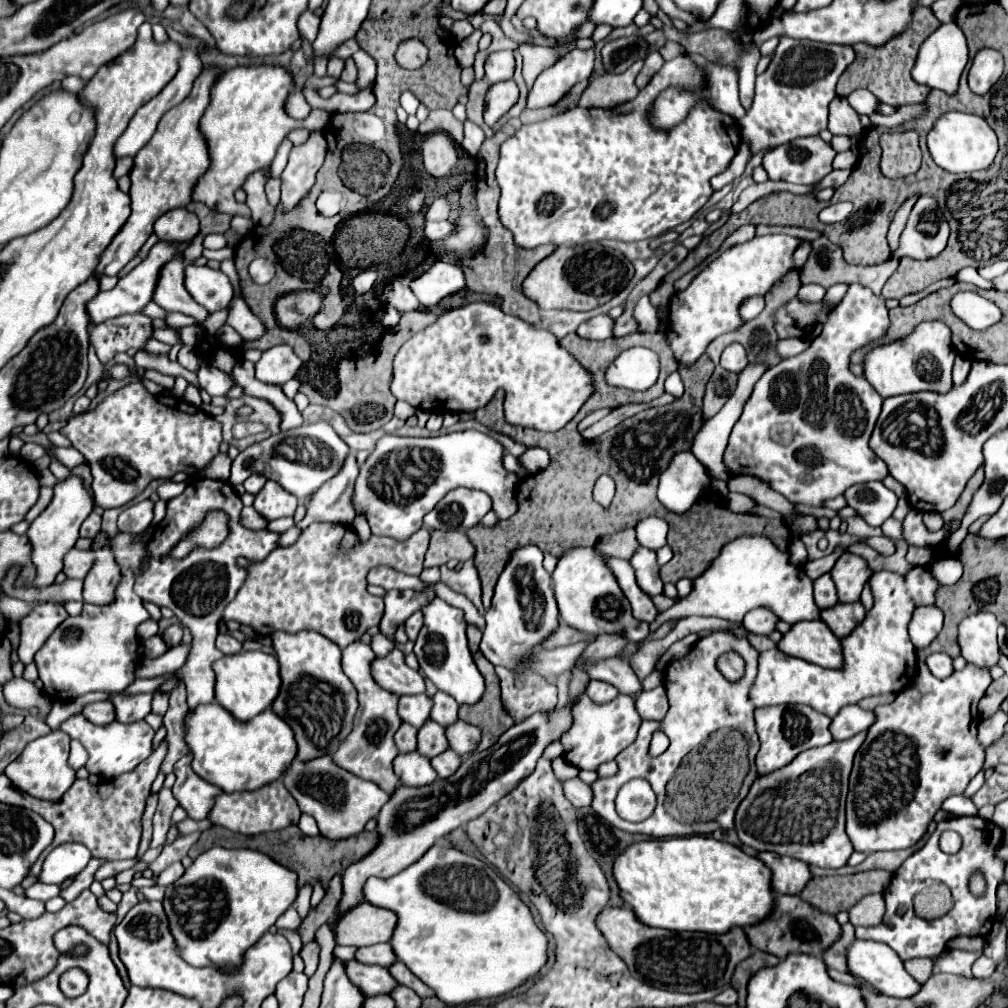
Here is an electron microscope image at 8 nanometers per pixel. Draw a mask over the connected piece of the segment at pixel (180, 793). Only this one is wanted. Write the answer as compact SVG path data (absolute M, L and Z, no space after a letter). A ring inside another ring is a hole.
M188 754L174 764L176 782L172 786L172 792L192 820L206 820L216 796L220 796L222 792L220 788L208 784L204 778L196 776L196 772L192 772L190 762L192 756Z

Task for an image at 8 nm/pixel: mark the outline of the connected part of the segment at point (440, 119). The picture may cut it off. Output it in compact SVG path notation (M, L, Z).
M432 110L428 120L418 126L420 134L434 134L445 132L456 143L461 144L464 138L463 123L454 117L450 110Z

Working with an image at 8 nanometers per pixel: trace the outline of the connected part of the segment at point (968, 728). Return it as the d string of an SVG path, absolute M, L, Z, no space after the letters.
M926 662L918 664L914 684L896 694L896 700L882 704L874 710L876 720L866 732L866 740L856 752L854 768L850 774L850 792L846 800L846 832L854 844L854 850L872 854L880 850L900 850L916 844L940 804L952 796L962 794L968 782L984 766L984 748L978 742L978 700L992 684L990 668L976 668L966 664L964 670L954 670L948 678L936 678L928 672Z

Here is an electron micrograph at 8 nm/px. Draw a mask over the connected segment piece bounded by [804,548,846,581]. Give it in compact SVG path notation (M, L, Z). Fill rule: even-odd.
M836 548L832 554L828 554L818 560L807 561L804 565L804 570L808 577L813 581L818 579L822 574L829 572L834 566L835 562L844 554L844 548Z

